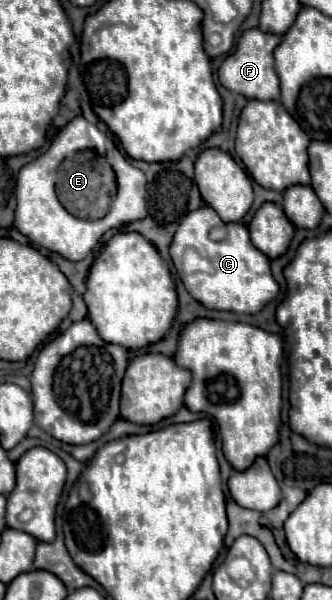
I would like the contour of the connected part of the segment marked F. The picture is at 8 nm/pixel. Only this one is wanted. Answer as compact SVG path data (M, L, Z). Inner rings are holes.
M259 28L245 30L235 46L235 50L223 60L219 68L219 82L237 94L243 94L245 98L257 98L257 100L279 100L279 78L273 70L273 50L277 48L281 36L275 36L271 32L263 32Z

